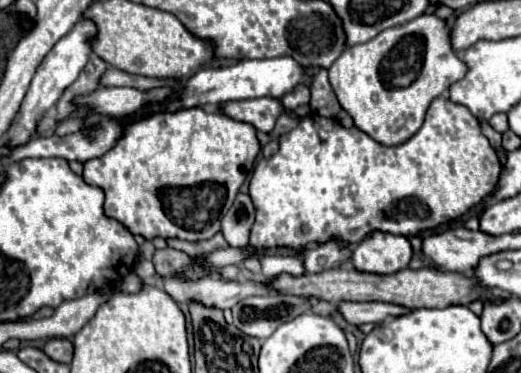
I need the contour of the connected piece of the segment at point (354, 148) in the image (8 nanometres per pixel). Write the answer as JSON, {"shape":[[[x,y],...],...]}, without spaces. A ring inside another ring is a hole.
{"shape":[[[442,96],[432,100],[422,128],[412,138],[408,138],[406,142],[402,142],[398,146],[384,146],[384,144],[376,142],[374,138],[370,138],[368,134],[364,134],[362,130],[358,130],[356,126],[344,128],[342,124],[334,122],[332,118],[308,114],[306,118],[302,118],[302,122],[292,132],[288,132],[286,136],[280,136],[280,148],[272,158],[262,158],[254,166],[254,174],[252,174],[250,184],[248,184],[248,196],[252,198],[252,204],[254,204],[254,210],[256,210],[254,224],[252,224],[252,230],[250,230],[250,246],[256,246],[256,248],[284,248],[284,246],[286,248],[304,248],[304,246],[308,246],[312,242],[314,244],[324,244],[324,242],[330,242],[330,240],[338,240],[338,242],[344,242],[344,244],[358,244],[366,236],[374,234],[374,232],[414,236],[414,234],[418,234],[422,230],[434,230],[440,224],[452,222],[452,220],[468,214],[472,206],[482,202],[482,198],[488,196],[490,190],[496,186],[500,168],[502,166],[500,166],[500,160],[498,160],[494,148],[488,144],[488,138],[480,132],[480,124],[470,114],[470,110],[456,104],[456,102],[452,102],[452,100],[448,100],[448,98],[442,98]],[[302,226],[306,226],[308,232],[302,232]]]}

